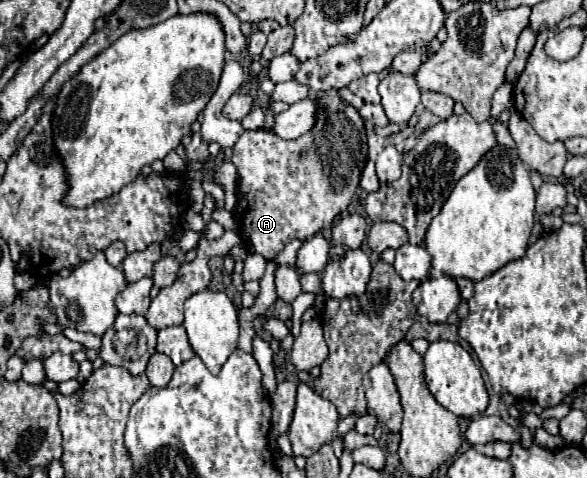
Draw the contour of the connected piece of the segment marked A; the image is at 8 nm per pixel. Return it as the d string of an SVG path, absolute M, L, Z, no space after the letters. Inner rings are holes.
M332 89L332 93L318 93L318 101L322 103L322 107L328 109L320 109L320 117L312 133L306 133L304 137L294 141L284 141L276 137L276 133L266 129L244 131L234 145L232 163L236 165L240 175L238 205L234 209L236 223L248 251L260 253L264 259L272 259L274 255L278 255L292 239L304 241L322 231L322 227L332 223L334 217L340 215L340 211L344 211L356 197L360 171L368 151L364 121L354 107L338 99L336 89ZM302 151L306 153L306 157L300 157Z

